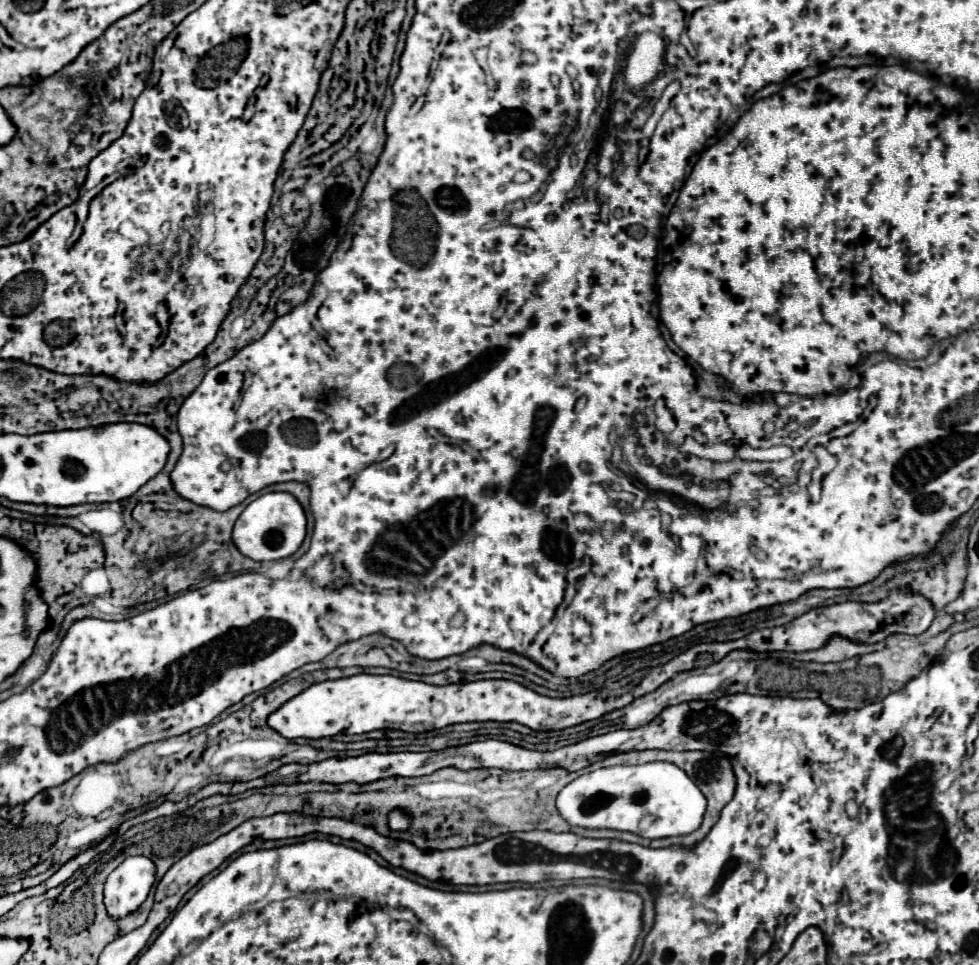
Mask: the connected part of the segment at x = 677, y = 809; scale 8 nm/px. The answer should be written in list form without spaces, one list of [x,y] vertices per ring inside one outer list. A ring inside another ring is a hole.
[[[674,763],[618,765],[584,773],[568,783],[556,799],[560,815],[578,827],[630,831],[646,839],[678,837],[696,831],[706,813],[706,797]],[[646,797],[644,803],[638,799]]]

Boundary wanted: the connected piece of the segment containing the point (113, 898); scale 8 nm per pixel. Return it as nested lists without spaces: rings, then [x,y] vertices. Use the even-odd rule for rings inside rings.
[[[144,855],[126,857],[104,883],[104,905],[112,919],[136,911],[156,881],[156,865]]]

